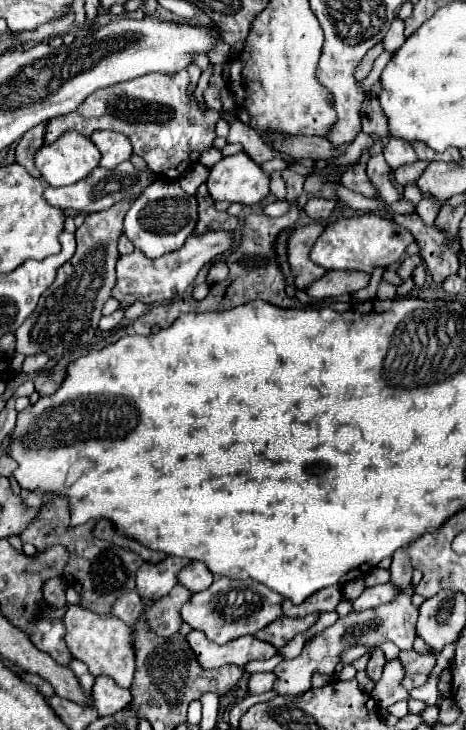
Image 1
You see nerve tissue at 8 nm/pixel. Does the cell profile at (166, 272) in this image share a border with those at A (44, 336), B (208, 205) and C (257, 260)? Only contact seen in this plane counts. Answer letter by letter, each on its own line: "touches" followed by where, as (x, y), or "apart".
A: touches (115, 275)
B: touches (213, 229)
C: touches (164, 302)

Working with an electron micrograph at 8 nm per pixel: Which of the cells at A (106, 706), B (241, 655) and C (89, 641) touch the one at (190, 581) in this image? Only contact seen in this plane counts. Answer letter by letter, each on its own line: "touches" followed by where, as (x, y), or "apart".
A: apart
B: apart
C: apart

